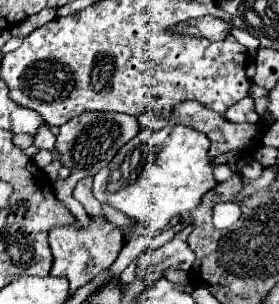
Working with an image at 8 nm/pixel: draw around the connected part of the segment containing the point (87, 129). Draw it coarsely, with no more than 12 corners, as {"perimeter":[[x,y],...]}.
{"perimeter":[[85,111],[55,151],[77,179],[95,175],[139,131],[137,117]]}

